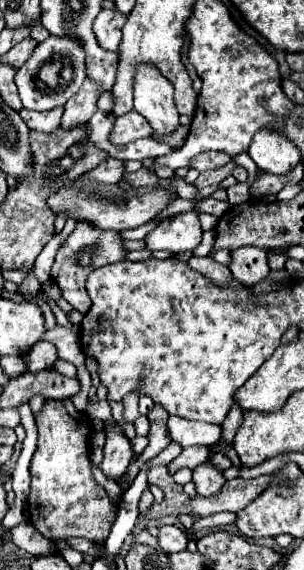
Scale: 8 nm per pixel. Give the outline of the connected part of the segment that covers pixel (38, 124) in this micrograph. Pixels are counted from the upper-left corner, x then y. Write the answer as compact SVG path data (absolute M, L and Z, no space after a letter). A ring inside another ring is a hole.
M59 107L59 109L47 111L47 113L23 109L19 115L21 115L21 119L27 123L27 127L33 129L33 131L53 131L53 129L57 129L59 123L61 123L63 109Z

